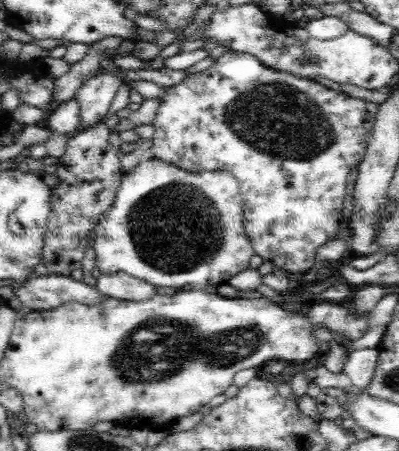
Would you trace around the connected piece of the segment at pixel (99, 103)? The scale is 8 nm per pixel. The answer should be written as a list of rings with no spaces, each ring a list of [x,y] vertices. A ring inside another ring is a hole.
[[[102,72],[88,78],[78,88],[74,96],[80,101],[80,115],[82,115],[82,122],[78,129],[96,125],[104,119],[120,85],[120,79],[109,72]]]

